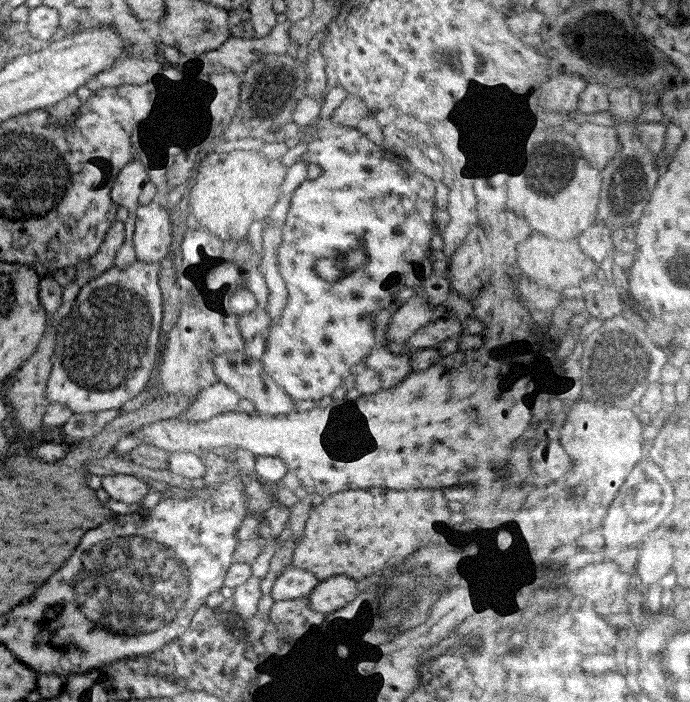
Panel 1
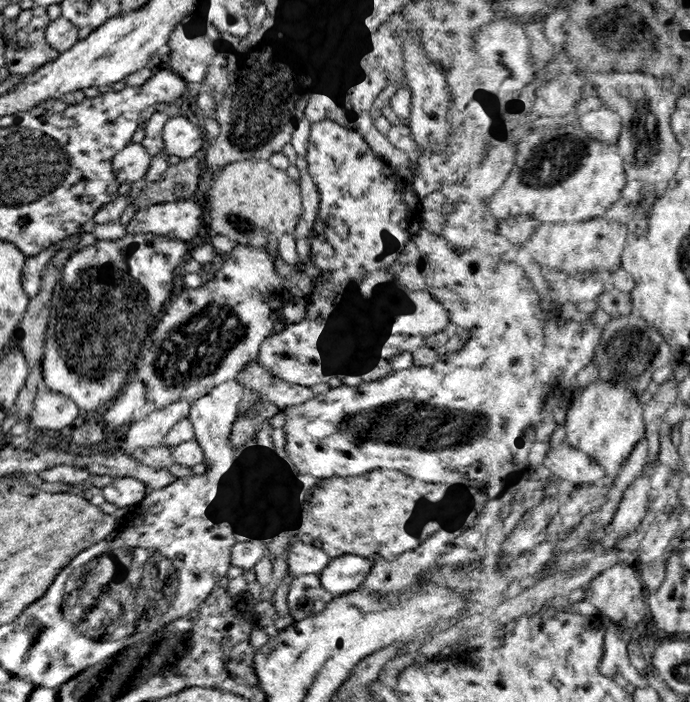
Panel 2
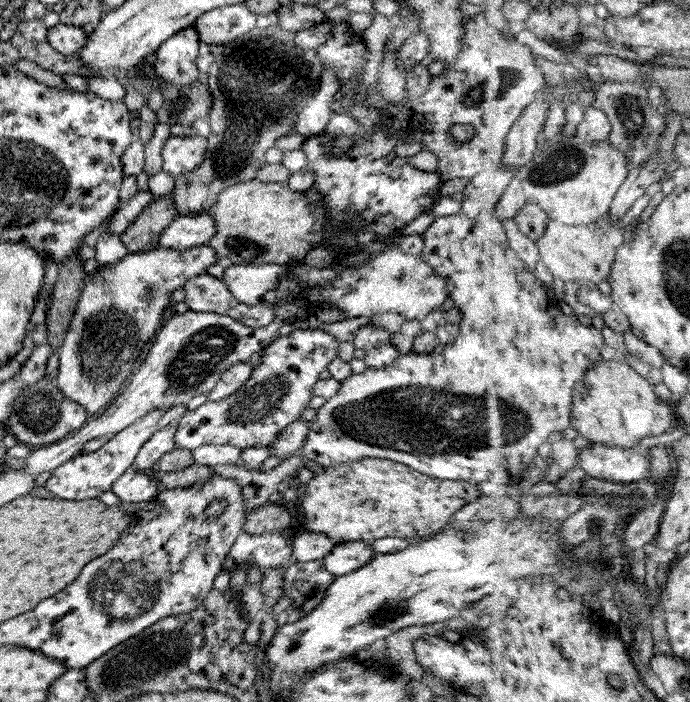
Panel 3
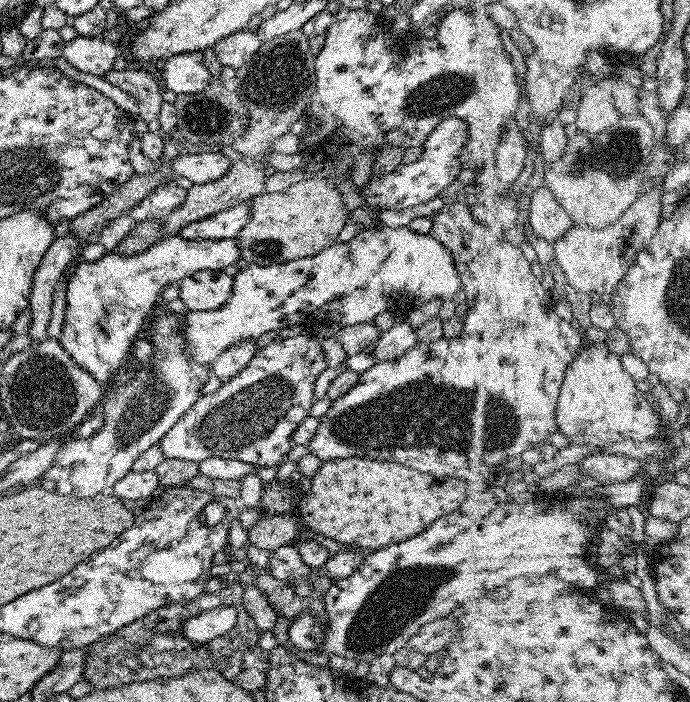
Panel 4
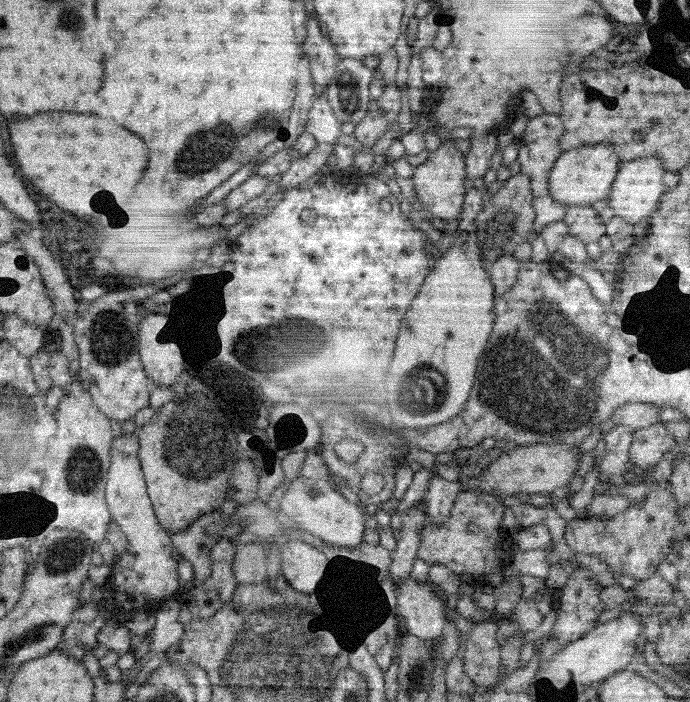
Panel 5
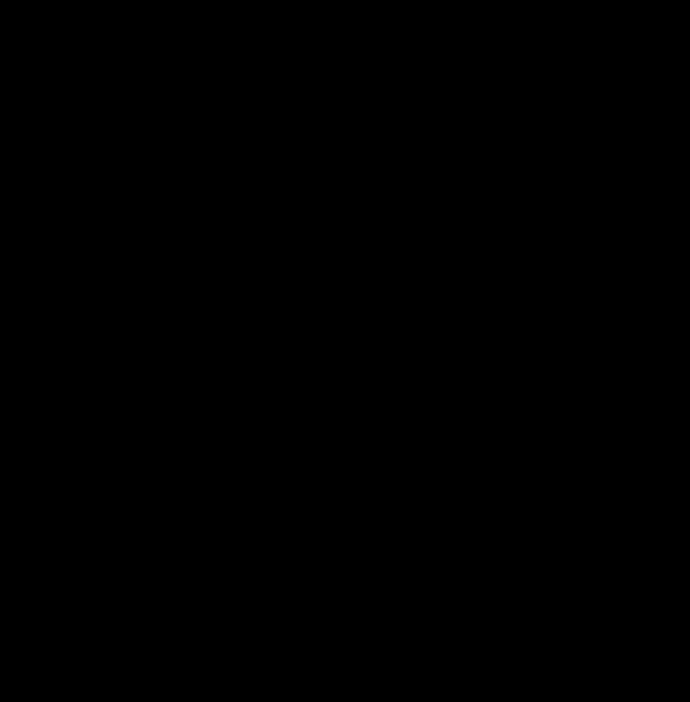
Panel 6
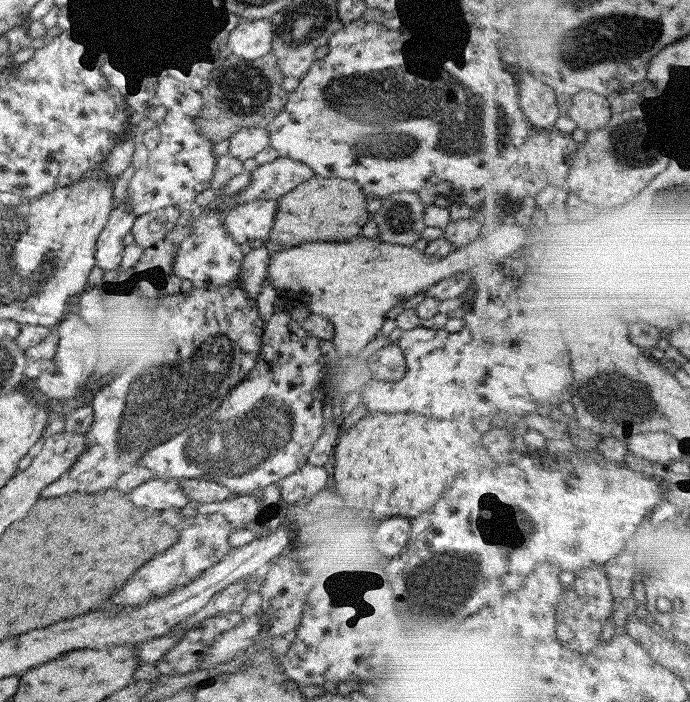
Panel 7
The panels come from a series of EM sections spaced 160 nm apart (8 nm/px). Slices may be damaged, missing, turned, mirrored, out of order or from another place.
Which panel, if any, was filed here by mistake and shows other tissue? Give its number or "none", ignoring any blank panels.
5

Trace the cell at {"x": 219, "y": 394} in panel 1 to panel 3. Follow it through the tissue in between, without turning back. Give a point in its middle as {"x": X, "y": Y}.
{"x": 157, "y": 446}

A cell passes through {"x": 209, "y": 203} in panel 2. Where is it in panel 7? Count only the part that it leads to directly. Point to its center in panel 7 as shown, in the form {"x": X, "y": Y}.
{"x": 321, "y": 210}

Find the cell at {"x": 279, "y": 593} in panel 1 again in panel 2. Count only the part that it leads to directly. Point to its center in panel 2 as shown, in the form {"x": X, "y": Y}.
{"x": 304, "y": 559}

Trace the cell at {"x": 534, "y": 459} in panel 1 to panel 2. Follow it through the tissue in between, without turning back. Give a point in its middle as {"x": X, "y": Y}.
{"x": 568, "y": 463}

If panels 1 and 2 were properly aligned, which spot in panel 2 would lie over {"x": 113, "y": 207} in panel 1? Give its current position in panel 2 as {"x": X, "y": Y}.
{"x": 103, "y": 196}

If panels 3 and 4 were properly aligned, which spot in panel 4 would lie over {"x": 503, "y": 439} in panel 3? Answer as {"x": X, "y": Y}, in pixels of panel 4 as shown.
{"x": 484, "y": 443}

